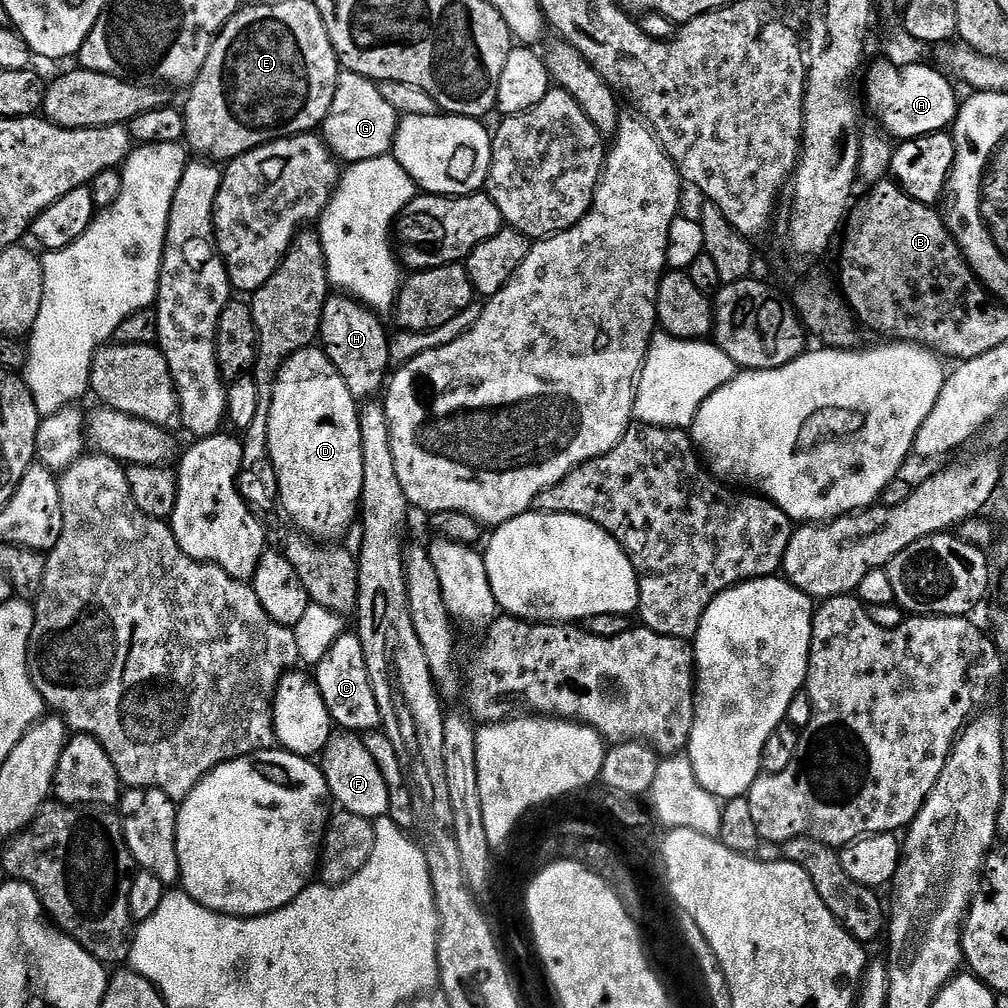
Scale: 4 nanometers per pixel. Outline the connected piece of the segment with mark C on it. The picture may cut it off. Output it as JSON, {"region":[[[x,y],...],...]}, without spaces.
{"region":[[[345,630],[338,642],[334,642],[330,650],[326,650],[326,658],[322,658],[322,662],[315,665],[314,679],[322,694],[322,702],[326,702],[326,710],[331,714],[333,725],[337,729],[367,734],[381,727],[378,698],[374,698],[366,666],[366,654],[355,631]]]}

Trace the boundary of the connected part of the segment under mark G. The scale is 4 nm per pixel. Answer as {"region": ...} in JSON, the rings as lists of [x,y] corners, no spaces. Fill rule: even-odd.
{"region":[[[344,70],[340,72],[334,102],[322,125],[322,139],[332,155],[345,165],[357,164],[392,152],[397,123],[398,113],[390,102],[386,102],[386,98],[382,98],[380,84],[356,72]]]}

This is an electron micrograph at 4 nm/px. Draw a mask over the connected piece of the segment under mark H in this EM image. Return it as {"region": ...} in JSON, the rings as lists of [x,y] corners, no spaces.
{"region":[[[345,294],[329,295],[322,310],[319,339],[322,341],[324,353],[328,355],[330,362],[334,362],[338,374],[357,402],[371,401],[375,397],[372,395],[379,388],[381,391],[385,387],[386,377],[390,372],[390,336],[389,333],[384,333],[378,317],[380,316],[373,309]]]}

